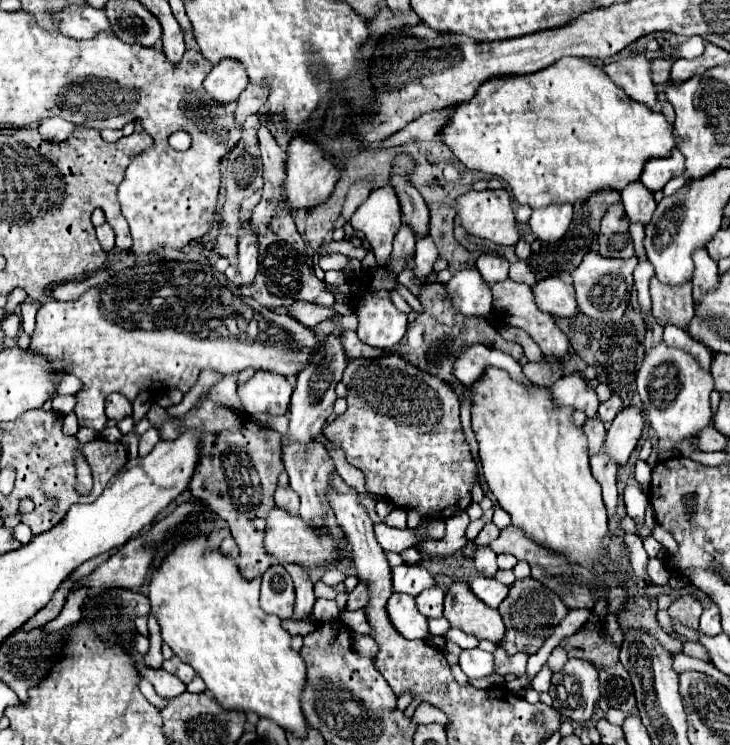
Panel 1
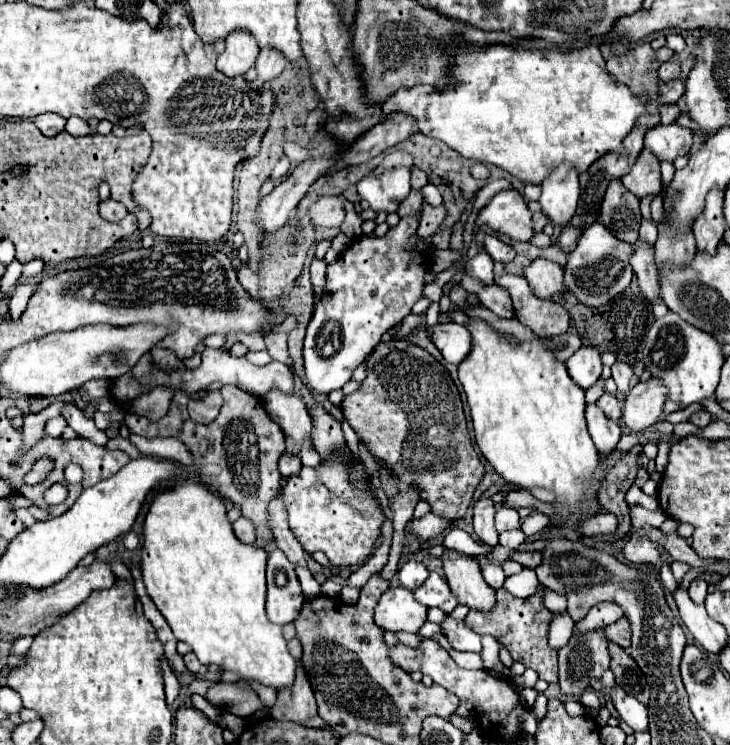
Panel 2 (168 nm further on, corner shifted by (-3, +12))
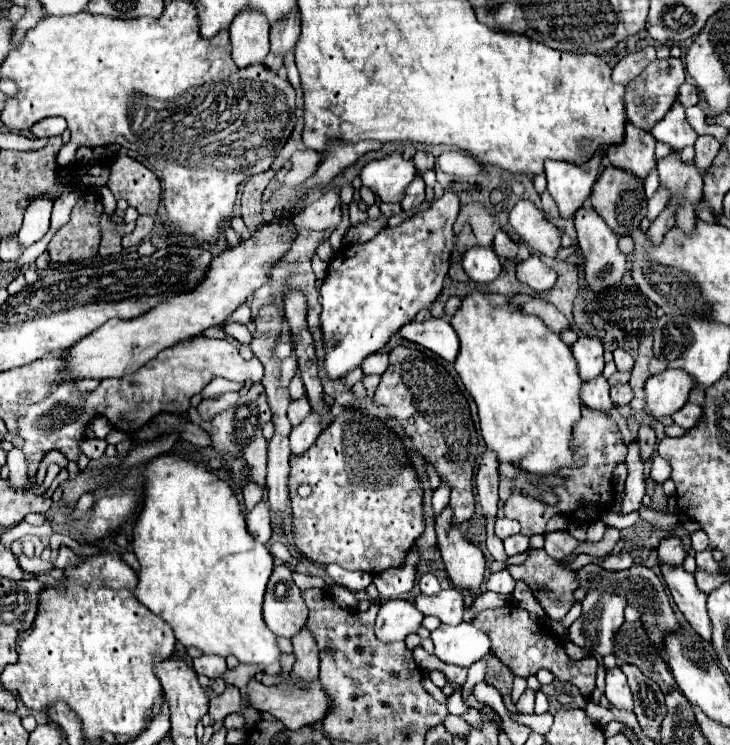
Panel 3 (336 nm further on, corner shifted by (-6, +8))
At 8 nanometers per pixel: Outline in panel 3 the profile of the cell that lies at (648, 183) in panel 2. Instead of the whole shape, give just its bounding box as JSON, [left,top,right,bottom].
[606,122,656,180]

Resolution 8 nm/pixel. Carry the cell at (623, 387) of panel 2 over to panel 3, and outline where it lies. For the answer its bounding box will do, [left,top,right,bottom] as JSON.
[614,348,634,372]

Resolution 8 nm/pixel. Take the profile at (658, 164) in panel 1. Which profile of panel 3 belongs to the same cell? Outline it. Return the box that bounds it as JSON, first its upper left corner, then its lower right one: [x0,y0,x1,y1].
[650,100,698,150]

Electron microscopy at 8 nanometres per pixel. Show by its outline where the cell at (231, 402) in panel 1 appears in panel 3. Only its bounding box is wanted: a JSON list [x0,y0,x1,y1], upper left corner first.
[282,356,298,386]

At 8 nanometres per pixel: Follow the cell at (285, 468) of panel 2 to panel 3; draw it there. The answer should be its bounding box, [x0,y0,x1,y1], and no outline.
[290,412,322,454]

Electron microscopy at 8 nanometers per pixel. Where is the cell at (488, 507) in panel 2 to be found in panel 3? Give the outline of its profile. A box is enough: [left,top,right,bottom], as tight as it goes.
[476,450,498,516]

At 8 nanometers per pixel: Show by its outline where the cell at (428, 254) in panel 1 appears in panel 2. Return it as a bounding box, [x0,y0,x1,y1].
[421,184,443,206]

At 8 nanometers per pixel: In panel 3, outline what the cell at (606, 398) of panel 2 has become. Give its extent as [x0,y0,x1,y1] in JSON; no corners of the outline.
[610,384,634,406]

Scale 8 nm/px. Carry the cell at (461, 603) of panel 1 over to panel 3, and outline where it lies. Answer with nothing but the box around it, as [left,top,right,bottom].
[436,506,486,592]

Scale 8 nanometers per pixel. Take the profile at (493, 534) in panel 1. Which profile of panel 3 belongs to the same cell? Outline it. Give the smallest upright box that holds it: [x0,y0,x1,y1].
[496,518,520,540]

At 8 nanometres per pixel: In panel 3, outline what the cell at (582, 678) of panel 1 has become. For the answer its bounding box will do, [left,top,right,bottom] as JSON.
[568,592,626,660]

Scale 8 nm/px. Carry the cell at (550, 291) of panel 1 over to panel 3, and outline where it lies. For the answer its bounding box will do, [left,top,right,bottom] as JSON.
[516,254,556,292]

